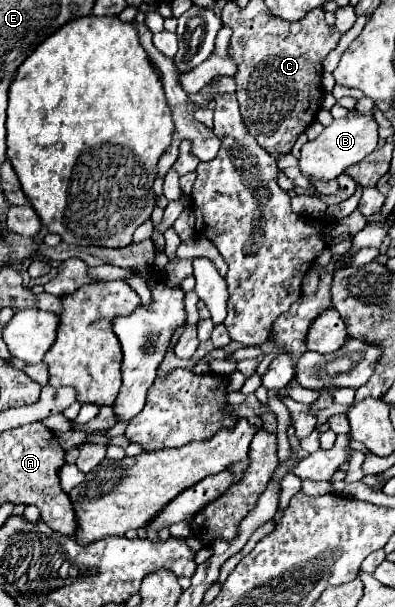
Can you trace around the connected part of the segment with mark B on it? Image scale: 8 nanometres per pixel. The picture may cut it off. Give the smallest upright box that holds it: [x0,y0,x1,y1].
[299,113,379,181]

